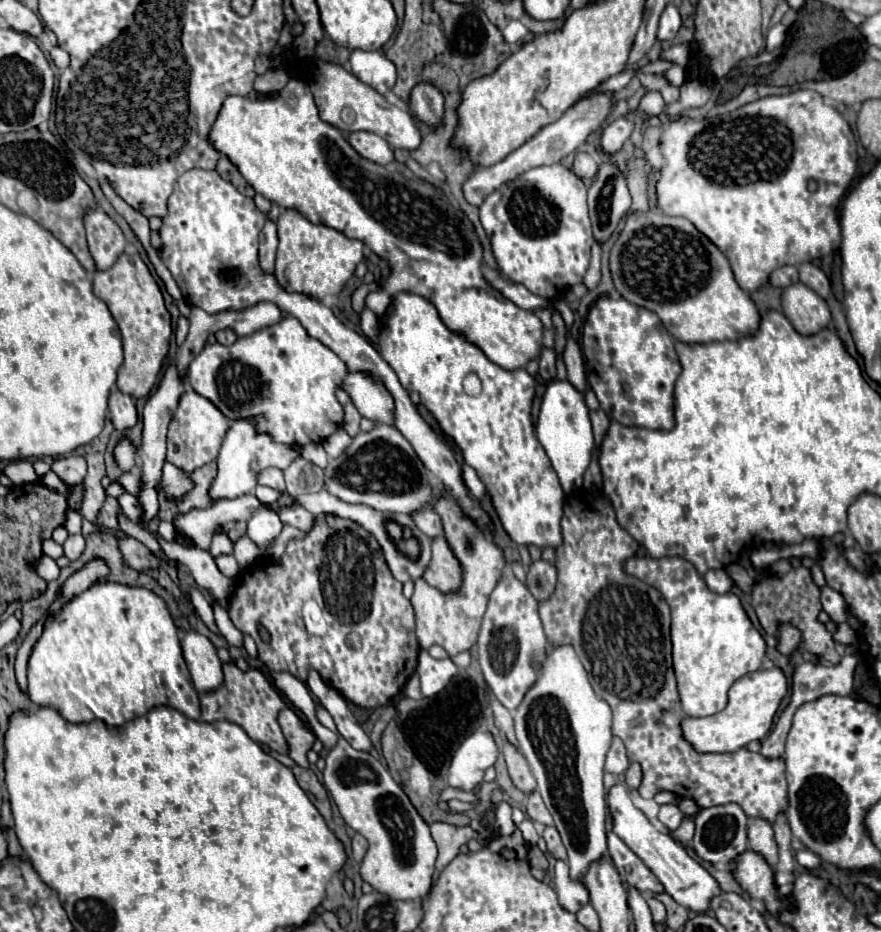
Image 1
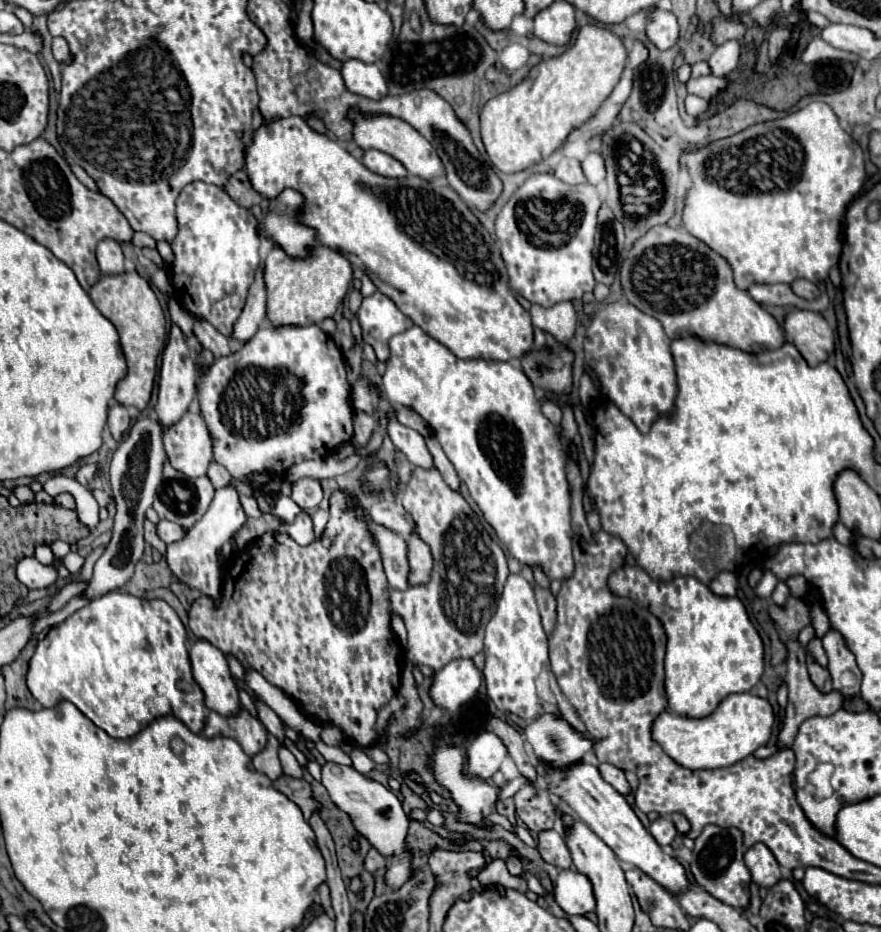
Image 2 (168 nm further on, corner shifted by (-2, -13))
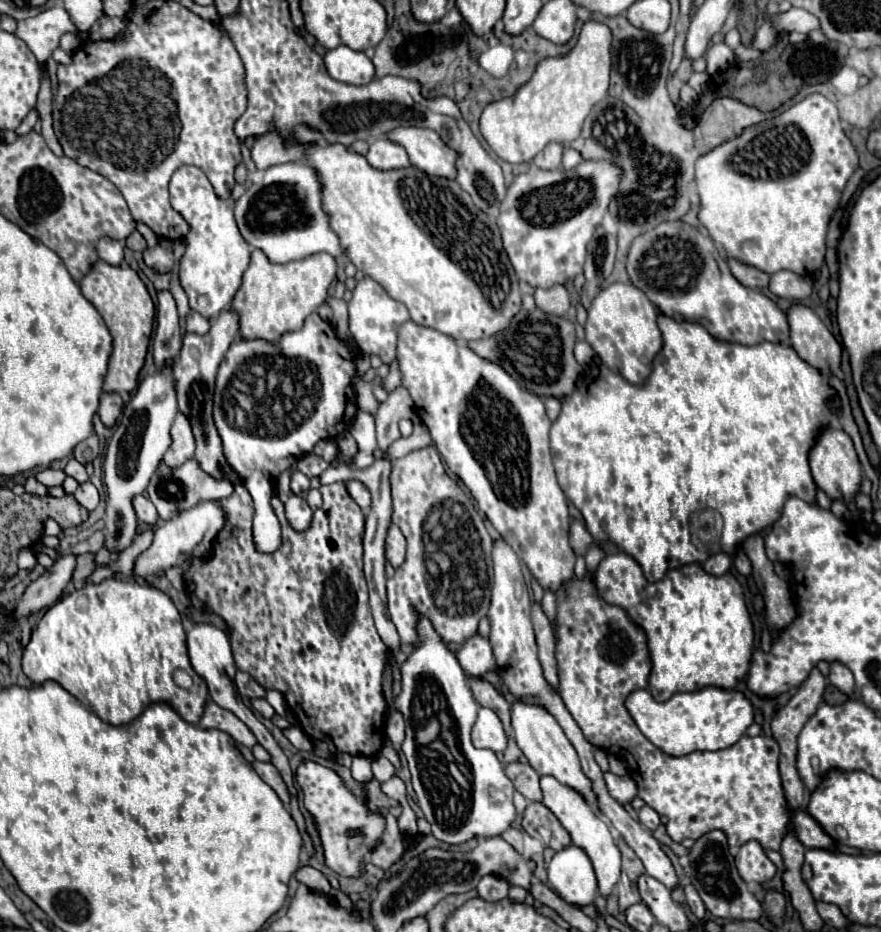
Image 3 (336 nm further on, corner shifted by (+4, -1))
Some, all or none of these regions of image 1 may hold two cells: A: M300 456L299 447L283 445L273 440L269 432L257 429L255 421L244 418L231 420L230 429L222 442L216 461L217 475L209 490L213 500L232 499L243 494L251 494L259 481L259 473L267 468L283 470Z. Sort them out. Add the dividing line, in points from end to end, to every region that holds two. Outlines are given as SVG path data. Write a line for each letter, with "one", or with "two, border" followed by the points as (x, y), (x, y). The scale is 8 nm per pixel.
A: one

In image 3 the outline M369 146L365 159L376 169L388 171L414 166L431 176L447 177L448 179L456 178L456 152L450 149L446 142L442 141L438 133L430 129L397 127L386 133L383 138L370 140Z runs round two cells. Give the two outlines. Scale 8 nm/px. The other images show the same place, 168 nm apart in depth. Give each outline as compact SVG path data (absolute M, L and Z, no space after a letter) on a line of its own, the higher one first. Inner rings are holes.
M401 126L384 137L404 147L411 166L431 176L456 178L457 154L438 133L421 127Z
M385 137L370 140L369 146L365 159L376 169L388 171L411 166L404 147Z

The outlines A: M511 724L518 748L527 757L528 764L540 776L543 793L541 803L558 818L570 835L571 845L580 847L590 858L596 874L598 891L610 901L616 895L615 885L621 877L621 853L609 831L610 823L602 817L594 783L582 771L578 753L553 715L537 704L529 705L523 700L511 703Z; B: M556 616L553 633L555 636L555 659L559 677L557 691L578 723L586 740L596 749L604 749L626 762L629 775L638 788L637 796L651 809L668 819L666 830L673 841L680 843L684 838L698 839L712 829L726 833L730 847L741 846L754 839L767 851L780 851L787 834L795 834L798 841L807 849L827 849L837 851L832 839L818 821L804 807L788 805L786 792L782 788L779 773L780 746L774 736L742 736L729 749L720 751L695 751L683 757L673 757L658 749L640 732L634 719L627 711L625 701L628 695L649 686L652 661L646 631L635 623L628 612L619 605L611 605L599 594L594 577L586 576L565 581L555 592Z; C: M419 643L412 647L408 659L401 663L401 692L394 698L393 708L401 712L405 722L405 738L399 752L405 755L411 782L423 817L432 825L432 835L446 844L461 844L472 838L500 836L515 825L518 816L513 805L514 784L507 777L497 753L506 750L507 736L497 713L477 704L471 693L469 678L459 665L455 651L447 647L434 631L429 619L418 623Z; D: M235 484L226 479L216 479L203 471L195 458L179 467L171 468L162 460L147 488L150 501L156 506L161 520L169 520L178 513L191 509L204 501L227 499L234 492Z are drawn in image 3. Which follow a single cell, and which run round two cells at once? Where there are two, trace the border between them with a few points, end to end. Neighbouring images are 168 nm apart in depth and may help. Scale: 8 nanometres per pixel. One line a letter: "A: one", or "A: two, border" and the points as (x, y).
A: two, border (541, 776), (553, 776), (561, 784), (573, 788), (601, 815)
B: one
C: two, border (479, 706), (470, 729), (471, 742), (477, 748), (487, 748), (496, 753)
D: one

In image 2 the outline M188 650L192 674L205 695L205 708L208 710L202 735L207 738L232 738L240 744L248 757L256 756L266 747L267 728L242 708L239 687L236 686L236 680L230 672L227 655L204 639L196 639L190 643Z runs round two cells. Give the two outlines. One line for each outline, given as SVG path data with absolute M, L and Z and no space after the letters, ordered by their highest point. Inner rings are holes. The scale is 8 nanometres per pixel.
M204 639L190 643L188 650L193 677L205 695L205 708L226 717L237 715L242 705L227 655Z
M243 708L237 715L229 717L209 710L202 735L207 738L232 738L250 758L263 751L267 742L267 728Z

